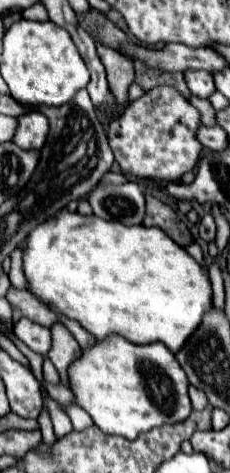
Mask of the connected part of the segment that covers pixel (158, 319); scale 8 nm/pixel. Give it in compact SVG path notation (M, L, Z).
M67 210L41 222L27 236L23 270L29 290L41 302L55 304L59 312L77 320L97 340L117 334L133 344L163 342L169 350L173 350L173 354L181 350L213 304L213 288L207 268L199 264L183 246L177 246L177 242L173 242L163 230L157 230L155 226L127 226L123 222L81 216L77 212L71 214Z

